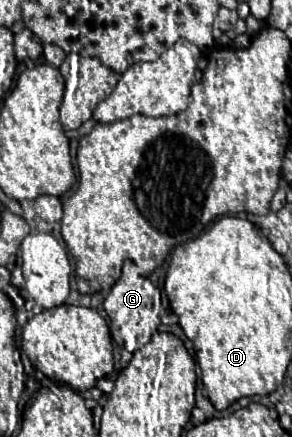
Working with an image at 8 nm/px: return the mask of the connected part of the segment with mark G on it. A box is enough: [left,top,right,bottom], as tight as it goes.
[103,260,161,352]

